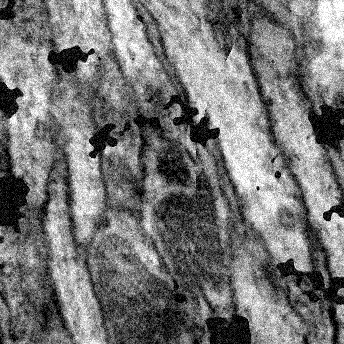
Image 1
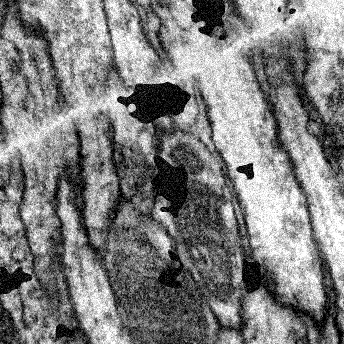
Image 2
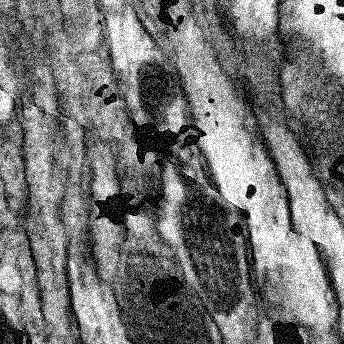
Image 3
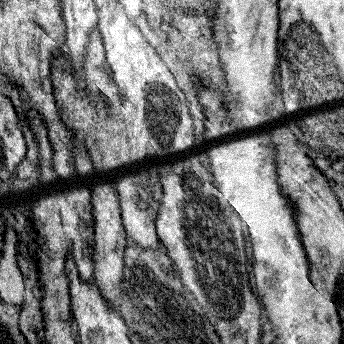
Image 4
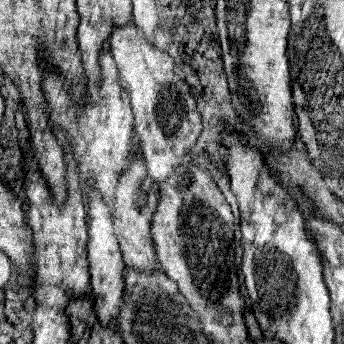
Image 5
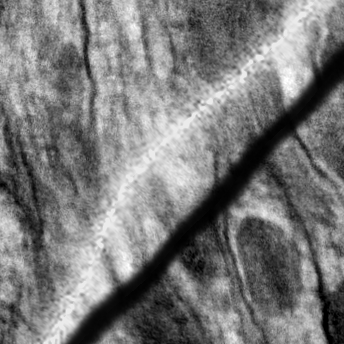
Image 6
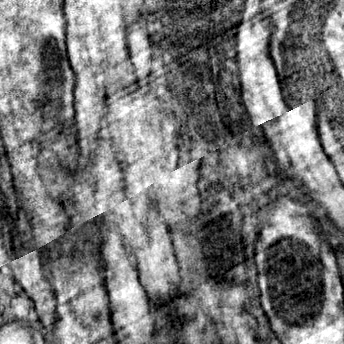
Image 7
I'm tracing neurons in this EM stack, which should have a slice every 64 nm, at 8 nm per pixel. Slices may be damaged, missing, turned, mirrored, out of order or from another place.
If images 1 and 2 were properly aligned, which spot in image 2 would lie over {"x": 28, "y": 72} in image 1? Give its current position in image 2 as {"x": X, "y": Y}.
{"x": 24, "y": 65}

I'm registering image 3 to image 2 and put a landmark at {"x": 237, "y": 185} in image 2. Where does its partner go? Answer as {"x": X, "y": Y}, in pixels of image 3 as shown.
{"x": 218, "y": 182}

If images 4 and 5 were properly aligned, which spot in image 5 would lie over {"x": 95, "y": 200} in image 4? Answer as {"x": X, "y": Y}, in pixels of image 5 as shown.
{"x": 88, "y": 202}

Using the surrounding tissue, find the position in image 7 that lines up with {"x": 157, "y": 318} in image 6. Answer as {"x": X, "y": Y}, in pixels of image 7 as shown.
{"x": 184, "y": 334}

